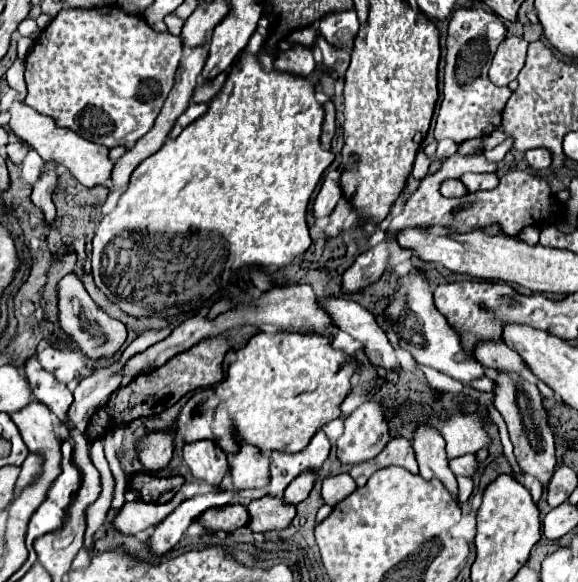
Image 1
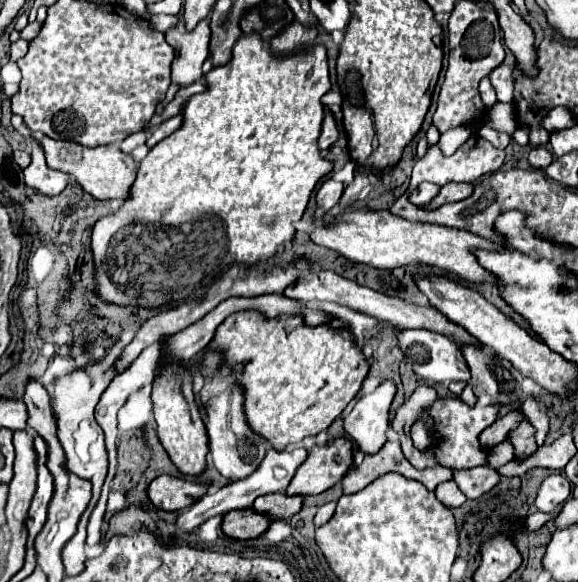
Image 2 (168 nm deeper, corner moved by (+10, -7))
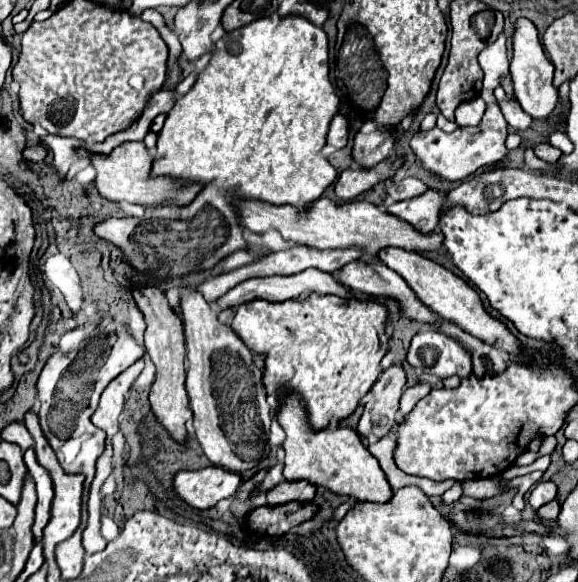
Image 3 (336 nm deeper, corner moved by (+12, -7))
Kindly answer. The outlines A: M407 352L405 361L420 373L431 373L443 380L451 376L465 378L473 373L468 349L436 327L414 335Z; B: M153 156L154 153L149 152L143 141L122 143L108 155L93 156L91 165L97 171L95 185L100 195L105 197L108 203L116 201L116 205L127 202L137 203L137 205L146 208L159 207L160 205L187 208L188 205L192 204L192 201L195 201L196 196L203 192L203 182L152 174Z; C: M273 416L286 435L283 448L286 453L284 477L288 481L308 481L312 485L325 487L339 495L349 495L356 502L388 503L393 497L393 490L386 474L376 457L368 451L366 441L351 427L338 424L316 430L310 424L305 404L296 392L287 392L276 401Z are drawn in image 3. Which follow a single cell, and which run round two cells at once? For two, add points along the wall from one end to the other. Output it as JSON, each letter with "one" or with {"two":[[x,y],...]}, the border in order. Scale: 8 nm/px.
{"A":"one","B":"one","C":"one"}

